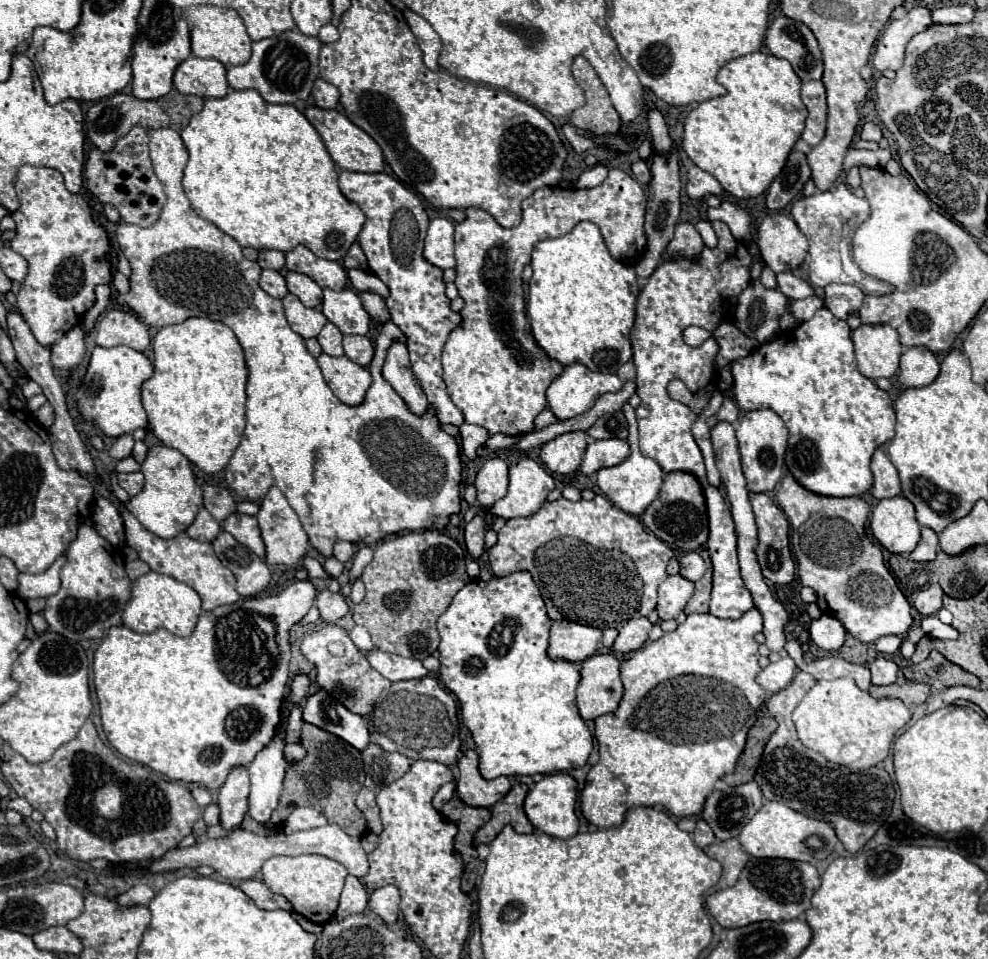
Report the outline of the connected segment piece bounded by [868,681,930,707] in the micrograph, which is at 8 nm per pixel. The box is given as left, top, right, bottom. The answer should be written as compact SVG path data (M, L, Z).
M906 681L902 685L894 683L894 685L888 685L888 687L876 687L872 685L870 691L868 691L872 697L896 697L896 699L902 699L904 705L908 707L916 707L920 703L926 701L926 697L930 695L930 687L926 683L914 683L914 681Z

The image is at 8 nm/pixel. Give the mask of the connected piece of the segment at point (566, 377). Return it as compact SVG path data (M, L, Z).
M582 363L564 367L564 373L548 387L548 405L558 419L586 413L600 395L616 393L624 385L614 373L594 373Z

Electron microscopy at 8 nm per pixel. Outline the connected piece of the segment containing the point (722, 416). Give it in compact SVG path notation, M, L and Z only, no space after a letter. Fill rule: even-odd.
M724 397L724 403L722 403L722 407L720 407L720 411L714 415L714 417L710 417L710 419L706 419L706 423L708 423L708 427L714 427L716 423L720 423L720 421L728 421L728 423L736 423L738 421L738 417L740 417L740 409L738 409L738 405L732 401L732 397Z

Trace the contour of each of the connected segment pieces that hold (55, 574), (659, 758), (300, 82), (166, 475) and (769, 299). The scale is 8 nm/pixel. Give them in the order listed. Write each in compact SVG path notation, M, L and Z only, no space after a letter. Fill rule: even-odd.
M60 555L50 569L46 569L44 573L38 575L26 575L22 573L18 577L20 587L18 587L18 595L22 599L36 599L36 597L50 597L58 591L60 587L60 569L66 563L66 557Z
M750 609L746 611L740 619L720 619L720 617L714 617L710 613L692 613L688 615L688 619L676 627L676 631L672 633L664 633L658 641L650 641L646 643L642 649L638 649L628 661L622 663L622 683L624 683L624 697L620 701L620 707L618 711L610 713L610 715L602 715L598 717L594 723L596 723L596 729L594 729L594 737L598 741L598 747L600 747L600 761L590 769L588 777L586 777L586 787L582 789L580 793L580 809L584 813L584 817L596 825L596 827L618 827L622 821L624 821L624 815L626 811L630 811L632 807L638 807L638 805L662 805L666 807L674 817L682 819L682 817L694 817L694 815L700 815L702 809L704 809L704 801L706 797L712 793L714 789L714 783L726 775L726 773L732 773L736 763L738 763L738 757L742 755L744 747L746 747L746 735L748 735L748 729L756 723L756 711L758 707L764 703L766 699L766 691L764 687L760 687L756 683L756 675L760 673L760 665L758 665L758 659L760 659L760 653L758 653L758 643L754 641L754 635L762 631L762 615L758 615L758 611ZM692 719L696 719L696 733L690 735L686 729L690 729L690 723L694 723Z
M292 29L272 39L262 39L252 45L252 57L248 63L230 67L226 73L228 85L232 89L256 89L268 103L294 105L306 101L312 93L312 85L318 79L318 37L302 35Z
M156 445L148 451L146 461L142 463L142 473L146 479L144 489L142 493L130 499L130 503L126 505L128 511L150 533L162 539L172 539L184 533L190 527L190 523L196 519L200 507L203 507L203 491L192 473L190 461L180 451L174 451L172 447Z
M752 281L750 287L746 287L746 291L742 291L742 295L738 297L738 307L736 307L736 327L744 333L744 335L750 335L754 337L758 343L766 343L770 339L774 339L774 335L780 331L780 317L784 313L792 313L800 323L808 321L814 317L814 313L824 307L824 301L818 299L818 297L808 297L808 299L802 299L802 301L788 301L788 297L778 289L766 289L760 281Z

